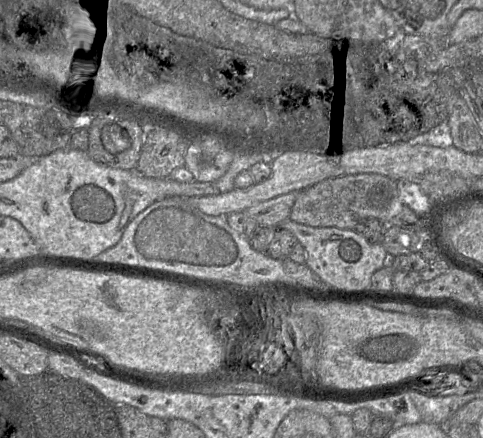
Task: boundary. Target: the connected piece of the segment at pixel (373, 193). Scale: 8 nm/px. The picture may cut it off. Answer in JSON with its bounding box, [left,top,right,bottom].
[289,173,402,229]

